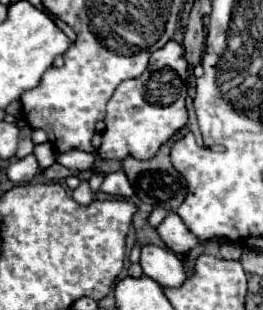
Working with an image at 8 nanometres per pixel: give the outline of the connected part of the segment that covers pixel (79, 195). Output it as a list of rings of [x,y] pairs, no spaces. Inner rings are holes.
[[[80,181],[80,185],[74,189],[74,201],[80,205],[88,205],[92,201],[92,191],[88,181]]]

